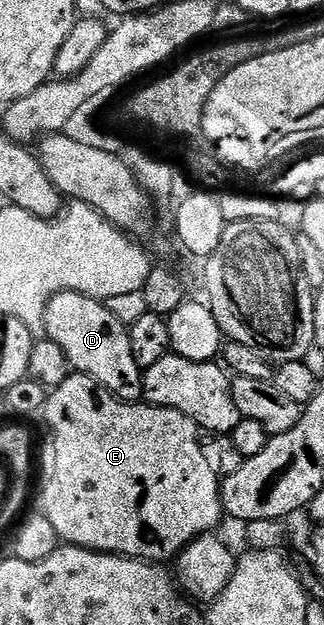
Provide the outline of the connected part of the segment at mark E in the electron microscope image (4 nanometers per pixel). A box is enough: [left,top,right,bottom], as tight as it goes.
[39,374,223,562]

